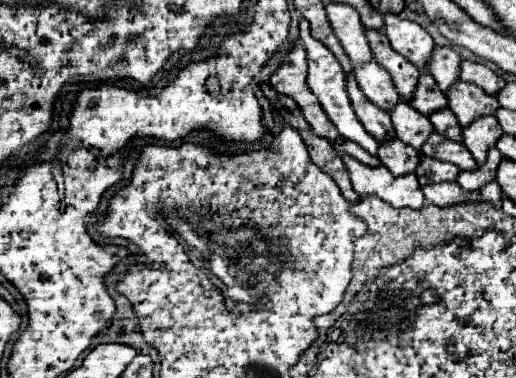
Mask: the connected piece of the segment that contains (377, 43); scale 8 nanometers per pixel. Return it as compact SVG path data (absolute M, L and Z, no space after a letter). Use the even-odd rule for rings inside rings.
M367 30L367 42L373 50L373 58L377 60L377 64L383 66L391 74L397 92L401 94L405 102L409 102L415 90L415 82L419 80L419 74L421 74L419 68L411 66L407 58L391 50L391 44L387 42L387 36L383 34L383 30Z

